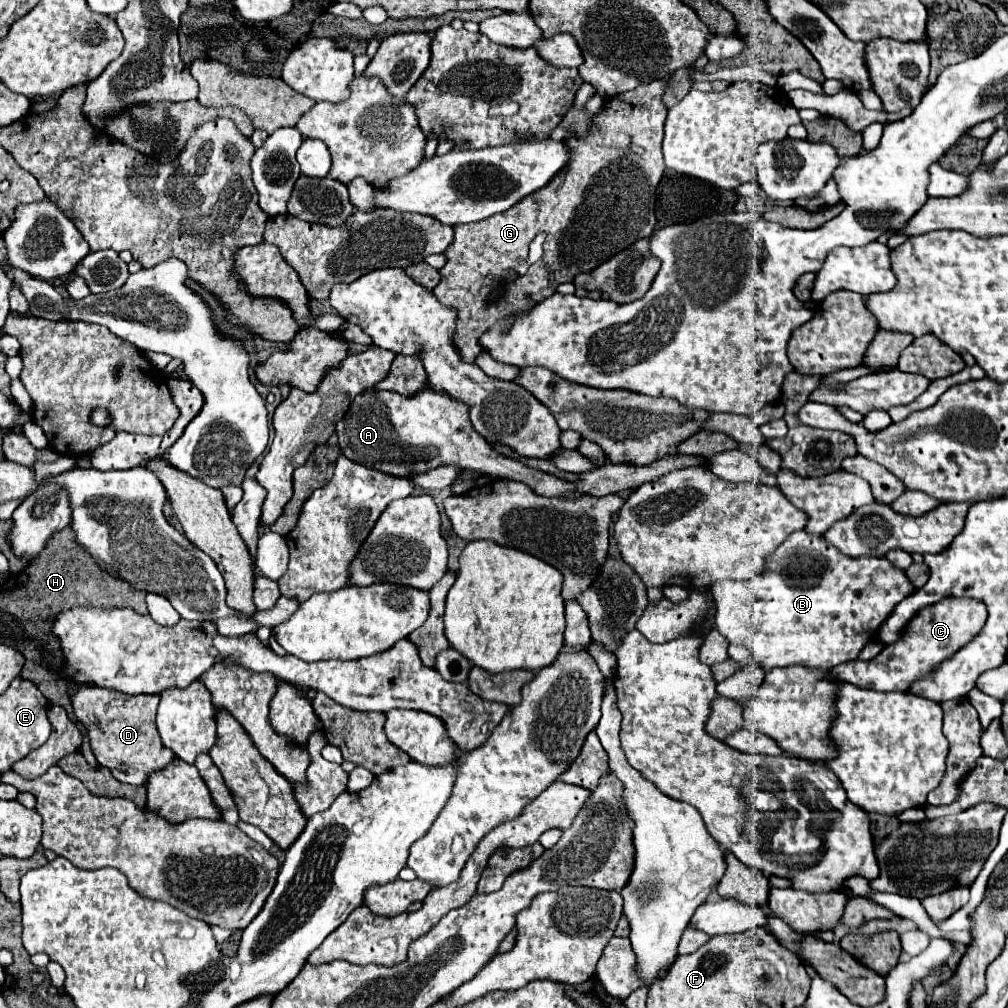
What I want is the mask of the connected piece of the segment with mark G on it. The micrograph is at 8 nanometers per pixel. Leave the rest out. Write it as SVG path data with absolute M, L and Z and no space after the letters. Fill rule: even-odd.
M664 79L640 85L630 93L618 93L614 97L606 97L606 109L592 117L590 131L592 135L576 135L570 131L566 135L566 145L574 149L574 157L570 157L570 165L546 185L546 189L538 189L530 197L524 197L514 209L506 213L496 213L490 221L480 221L478 225L456 225L454 241L444 251L448 263L440 269L442 281L434 289L434 295L444 305L450 305L458 311L458 325L454 333L454 345L458 347L464 361L474 363L474 359L484 351L478 345L478 337L490 329L496 321L510 317L520 311L532 309L536 303L544 301L560 283L572 281L578 273L588 273L620 253L622 249L634 245L638 239L650 237L656 227L654 201L656 187L666 169L662 157L662 137L664 137L664 119L666 105L662 95L668 83ZM544 233L544 255L538 263L530 265L526 275L518 275L516 267L528 259L528 245L538 235Z

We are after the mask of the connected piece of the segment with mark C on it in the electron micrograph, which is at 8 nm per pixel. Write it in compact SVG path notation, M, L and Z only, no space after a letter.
M942 599L936 605L930 605L918 613L918 617L906 627L904 635L894 643L882 649L882 653L872 661L848 661L836 667L836 677L840 681L858 685L862 689L874 691L908 691L908 687L928 675L942 659L954 655L964 647L976 633L980 633L986 621L986 605L976 599Z

